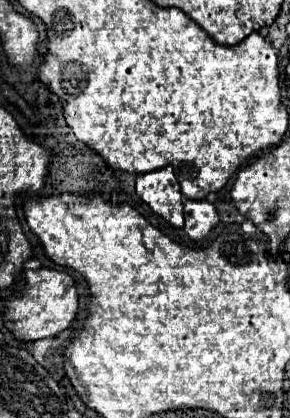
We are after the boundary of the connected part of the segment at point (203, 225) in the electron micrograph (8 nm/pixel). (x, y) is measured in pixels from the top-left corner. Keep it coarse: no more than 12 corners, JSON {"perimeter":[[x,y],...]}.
{"perimeter":[[187,199],[183,229],[203,239],[219,223],[205,199]]}

